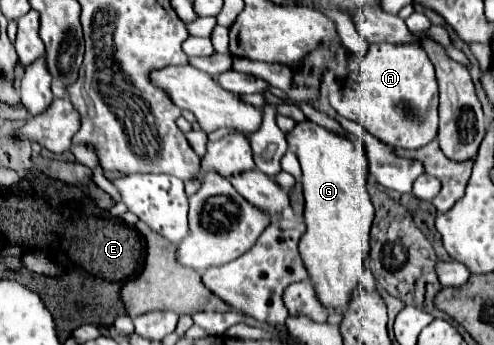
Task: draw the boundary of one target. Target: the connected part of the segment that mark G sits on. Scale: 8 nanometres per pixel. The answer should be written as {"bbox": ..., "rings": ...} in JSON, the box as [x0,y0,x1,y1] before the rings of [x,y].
{"bbox":[285,121,375,315],"rings":[[[311,121],[297,123],[285,139],[303,169],[307,229],[301,235],[299,253],[319,303],[343,315],[359,287],[359,269],[369,257],[369,229],[375,215],[367,195],[365,147],[361,141],[353,143]]]}

